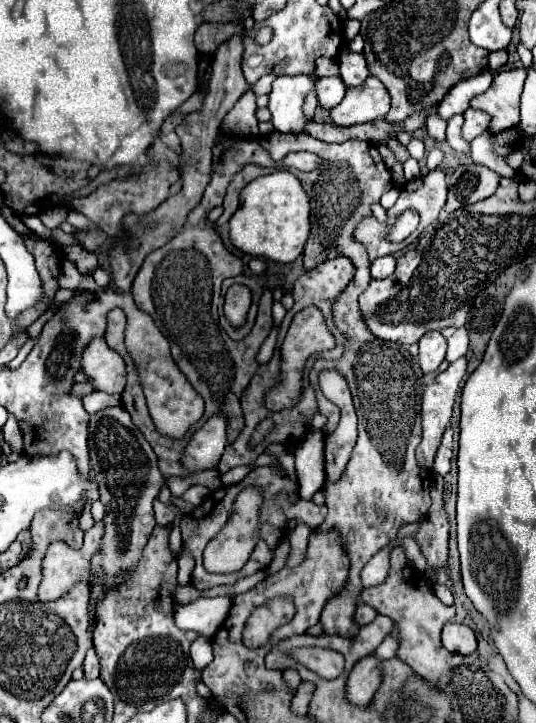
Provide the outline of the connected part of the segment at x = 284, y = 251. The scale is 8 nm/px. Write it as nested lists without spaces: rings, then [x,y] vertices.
[[[287,170],[265,174],[249,182],[241,190],[241,206],[229,220],[231,242],[245,254],[273,260],[293,262],[301,252],[311,232],[311,204],[297,176]]]

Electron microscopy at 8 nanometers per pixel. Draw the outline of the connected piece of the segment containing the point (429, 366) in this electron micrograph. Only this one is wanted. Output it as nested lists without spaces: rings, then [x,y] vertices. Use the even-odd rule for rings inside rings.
[[[427,332],[419,340],[419,366],[423,374],[435,372],[439,368],[439,364],[445,360],[445,350],[447,342],[441,332]]]

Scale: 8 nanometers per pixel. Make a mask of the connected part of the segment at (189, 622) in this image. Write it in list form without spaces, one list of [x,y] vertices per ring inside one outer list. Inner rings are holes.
[[[215,596],[215,598],[197,598],[189,604],[175,606],[175,624],[181,630],[193,630],[205,638],[215,636],[219,626],[229,614],[233,598]]]

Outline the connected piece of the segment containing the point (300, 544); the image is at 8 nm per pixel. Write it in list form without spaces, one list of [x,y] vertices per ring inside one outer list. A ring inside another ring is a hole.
[[[297,524],[297,528],[289,534],[289,542],[291,542],[291,556],[287,560],[287,566],[295,566],[305,558],[305,550],[307,550],[307,540],[309,540],[311,528],[309,524]]]

